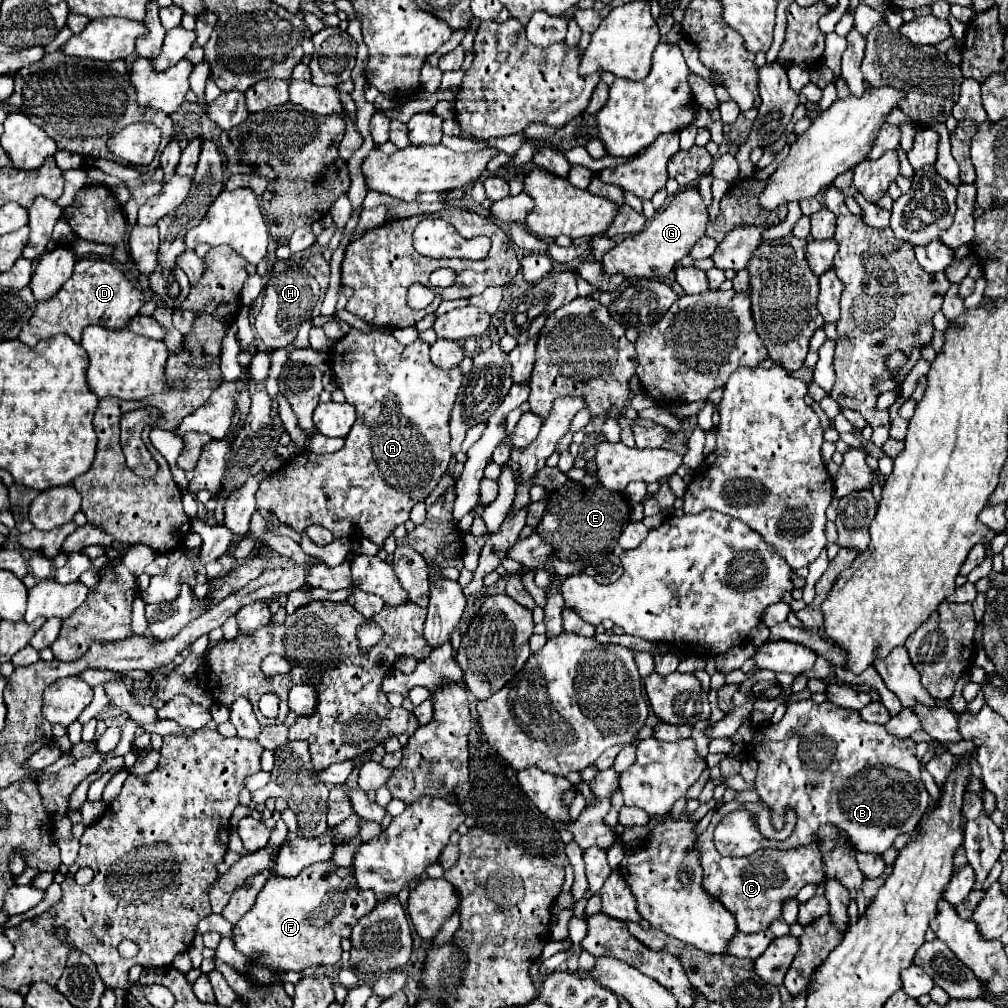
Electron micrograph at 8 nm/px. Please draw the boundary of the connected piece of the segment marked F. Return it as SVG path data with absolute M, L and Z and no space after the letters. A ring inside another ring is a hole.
M331 861L305 867L301 875L281 879L271 875L257 895L253 909L233 927L235 947L247 957L261 951L271 971L305 971L319 965L337 965L341 939L351 937L353 925L375 907L373 891L363 891L353 879L353 867L337 867Z

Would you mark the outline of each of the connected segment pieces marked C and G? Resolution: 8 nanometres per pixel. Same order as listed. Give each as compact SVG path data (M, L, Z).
M761 801L755 803L725 803L721 809L715 811L713 821L709 823L707 831L697 837L697 851L699 851L699 863L703 869L703 887L709 895L713 895L717 901L729 909L735 919L739 921L739 931L741 933L759 933L769 927L773 919L781 917L781 903L789 897L795 897L801 887L807 883L821 883L825 879L823 873L823 863L821 863L821 851L819 843L811 843L805 847L789 849L789 851L779 851L779 849L765 849L765 851L755 851L749 857L729 857L721 855L715 851L713 845L713 829L717 823L729 813L729 811L753 811L757 815L757 827L761 827L761 833L773 833L775 829L771 827L771 815L767 811L767 805Z
M687 187L679 191L667 207L663 207L655 217L647 223L647 227L637 233L625 237L617 243L611 251L603 255L603 269L607 275L625 273L627 277L647 277L647 279L661 279L665 277L675 263L689 253L693 243L705 235L705 225L709 221L705 201L697 187Z

